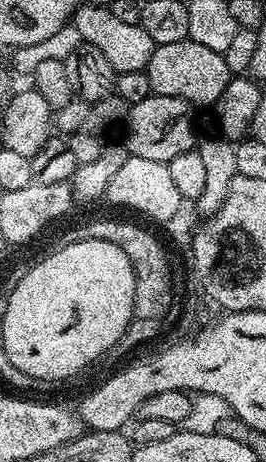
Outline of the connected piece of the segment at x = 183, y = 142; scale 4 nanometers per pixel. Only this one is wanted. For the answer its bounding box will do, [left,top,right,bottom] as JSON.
[124,94,203,164]

